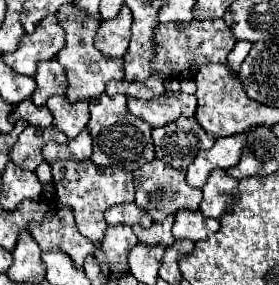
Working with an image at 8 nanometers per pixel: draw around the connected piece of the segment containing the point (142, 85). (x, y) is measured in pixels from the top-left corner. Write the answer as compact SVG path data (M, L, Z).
M192 19L188 23L158 23L154 37L152 37L154 45L156 45L156 53L150 61L152 65L152 75L146 81L136 81L136 83L128 83L128 81L108 81L106 85L106 93L112 97L116 93L124 93L124 95L134 95L140 99L152 99L156 95L164 93L164 81L170 77L180 77L180 79L192 79L198 69L206 63L220 63L228 67L228 53L234 49L236 45L236 37L234 33L228 29L228 25L222 19Z

